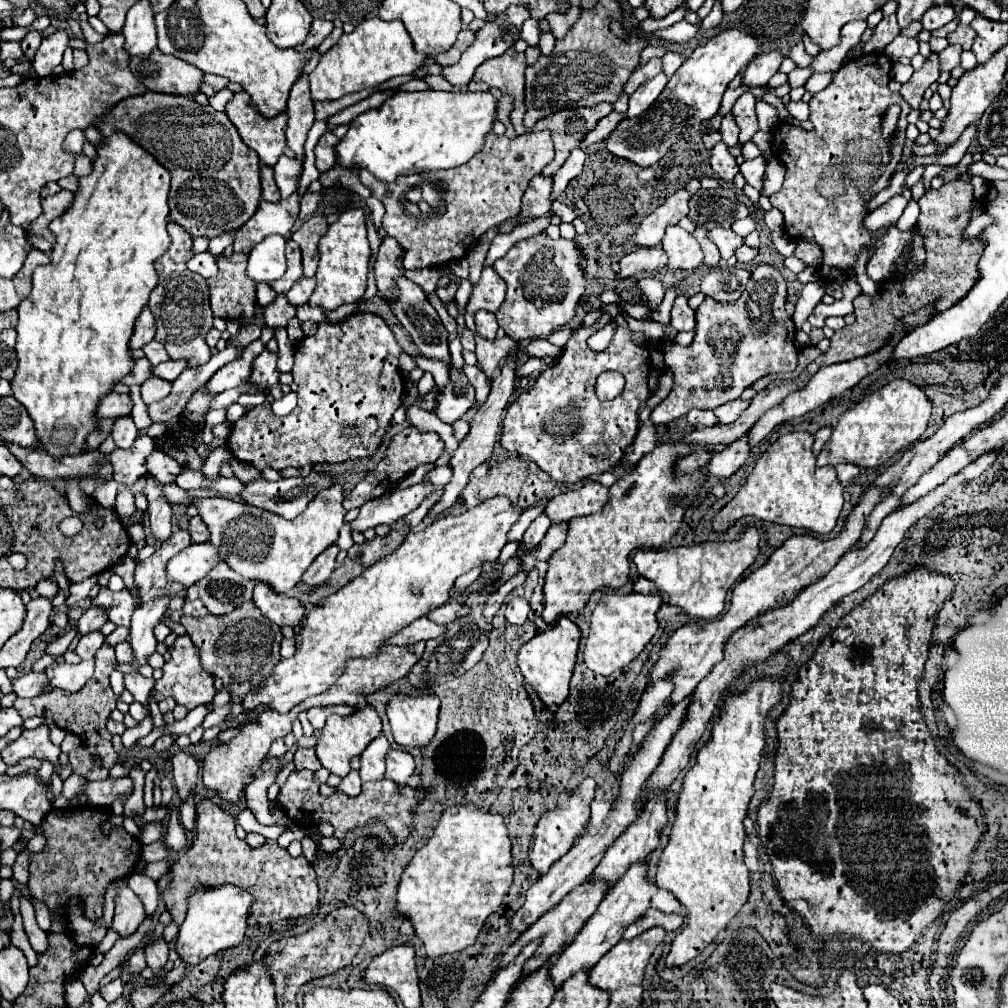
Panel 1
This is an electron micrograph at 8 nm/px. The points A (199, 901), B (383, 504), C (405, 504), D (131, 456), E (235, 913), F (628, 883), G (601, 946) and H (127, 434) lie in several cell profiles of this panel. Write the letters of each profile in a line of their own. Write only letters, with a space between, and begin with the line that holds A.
A E
B C
D
F G
H

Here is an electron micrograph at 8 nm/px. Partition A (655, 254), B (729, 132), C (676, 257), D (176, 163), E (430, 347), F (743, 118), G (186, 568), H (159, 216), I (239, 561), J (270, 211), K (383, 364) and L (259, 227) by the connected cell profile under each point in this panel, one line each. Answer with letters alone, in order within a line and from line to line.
A
B
C
D
E
F
G
H
I
J L
K

